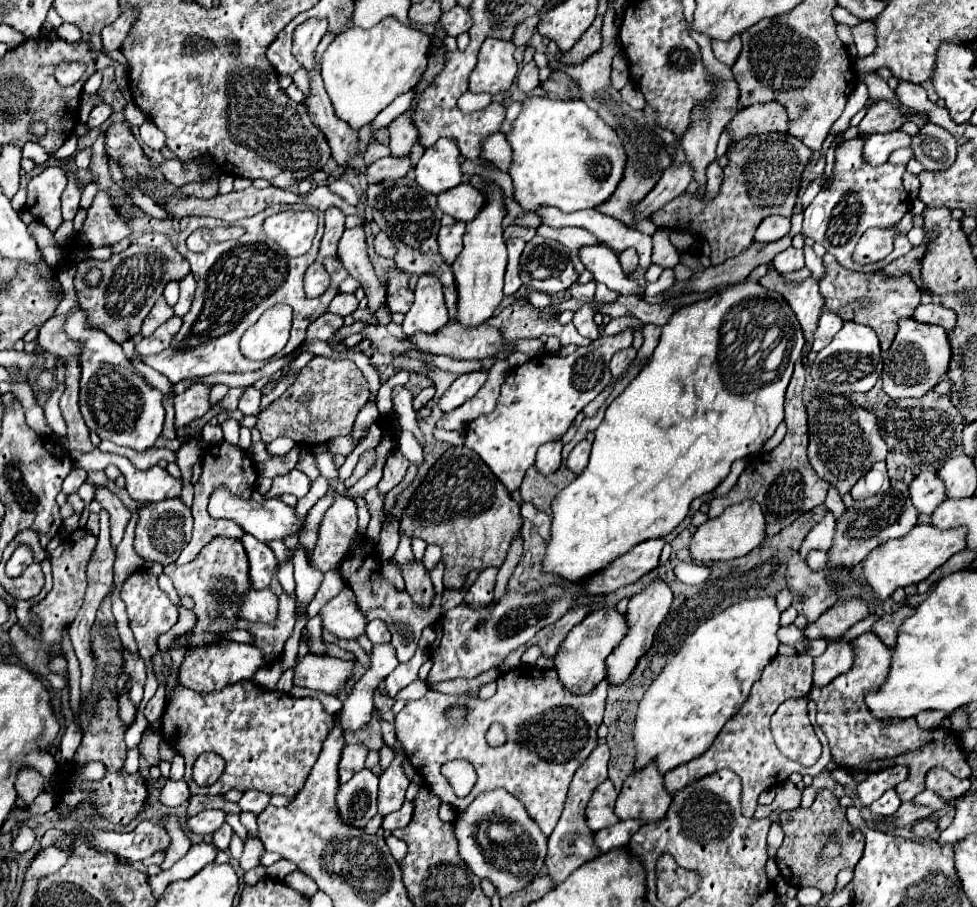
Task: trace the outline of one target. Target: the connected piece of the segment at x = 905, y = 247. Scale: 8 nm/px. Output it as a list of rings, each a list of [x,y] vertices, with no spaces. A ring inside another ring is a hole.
[[[864,138],[844,140],[840,146],[836,146],[836,162],[834,162],[832,176],[830,176],[828,184],[822,186],[818,196],[810,202],[810,206],[804,210],[802,234],[810,236],[818,244],[822,244],[830,254],[836,256],[836,260],[844,268],[856,270],[856,272],[878,272],[892,260],[896,260],[912,250],[912,244],[904,234],[896,236],[894,252],[880,262],[874,262],[868,266],[854,264],[852,252],[854,252],[856,242],[868,228],[892,226],[908,212],[910,200],[908,200],[908,192],[902,186],[902,176],[906,172],[906,166],[890,164],[890,162],[886,162],[882,166],[872,166],[872,164],[864,162],[862,150],[864,150]]]

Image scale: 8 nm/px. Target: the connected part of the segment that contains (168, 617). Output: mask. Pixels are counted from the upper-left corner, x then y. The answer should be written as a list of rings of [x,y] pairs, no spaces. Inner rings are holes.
[[[140,568],[140,570],[136,570],[134,574],[128,576],[128,580],[126,580],[124,586],[122,586],[122,600],[124,600],[126,610],[128,610],[130,628],[132,628],[132,632],[134,632],[134,638],[136,638],[136,644],[138,644],[138,652],[140,652],[140,656],[144,656],[147,674],[144,684],[144,697],[138,709],[136,720],[128,727],[124,737],[126,746],[128,750],[130,750],[139,744],[142,732],[148,726],[148,722],[144,716],[144,708],[147,702],[154,696],[159,685],[152,664],[152,656],[154,656],[156,650],[158,650],[156,640],[158,640],[160,634],[168,632],[168,630],[176,624],[176,620],[178,620],[178,606],[174,606],[174,604],[170,602],[168,594],[164,594],[164,592],[158,588],[156,576],[154,576],[152,572],[148,572],[146,568]]]

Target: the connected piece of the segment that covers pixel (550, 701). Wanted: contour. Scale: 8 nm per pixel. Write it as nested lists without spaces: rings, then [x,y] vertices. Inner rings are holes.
[[[520,664],[498,676],[498,690],[488,700],[472,694],[464,694],[464,698],[448,696],[432,688],[420,700],[406,700],[402,712],[396,714],[396,738],[402,742],[414,770],[422,776],[424,786],[436,792],[440,802],[450,804],[458,814],[466,812],[478,794],[490,788],[504,788],[522,800],[526,812],[548,836],[561,816],[568,784],[576,768],[596,748],[596,730],[602,724],[606,690],[608,682],[602,680],[588,694],[572,694],[558,680],[556,670]],[[452,704],[468,708],[468,718],[460,726],[444,724],[442,714]],[[494,722],[500,722],[506,734],[506,742],[498,748],[490,748],[486,742],[486,732]],[[460,758],[468,760],[478,774],[472,792],[464,798],[458,798],[440,774],[444,762]]]

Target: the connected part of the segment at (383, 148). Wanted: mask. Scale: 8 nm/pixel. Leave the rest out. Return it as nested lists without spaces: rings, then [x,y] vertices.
[[[372,142],[372,144],[368,144],[368,148],[366,148],[364,160],[366,160],[368,164],[372,164],[372,162],[376,162],[378,158],[384,158],[384,156],[388,156],[388,154],[390,154],[390,148],[388,148],[386,144]]]

